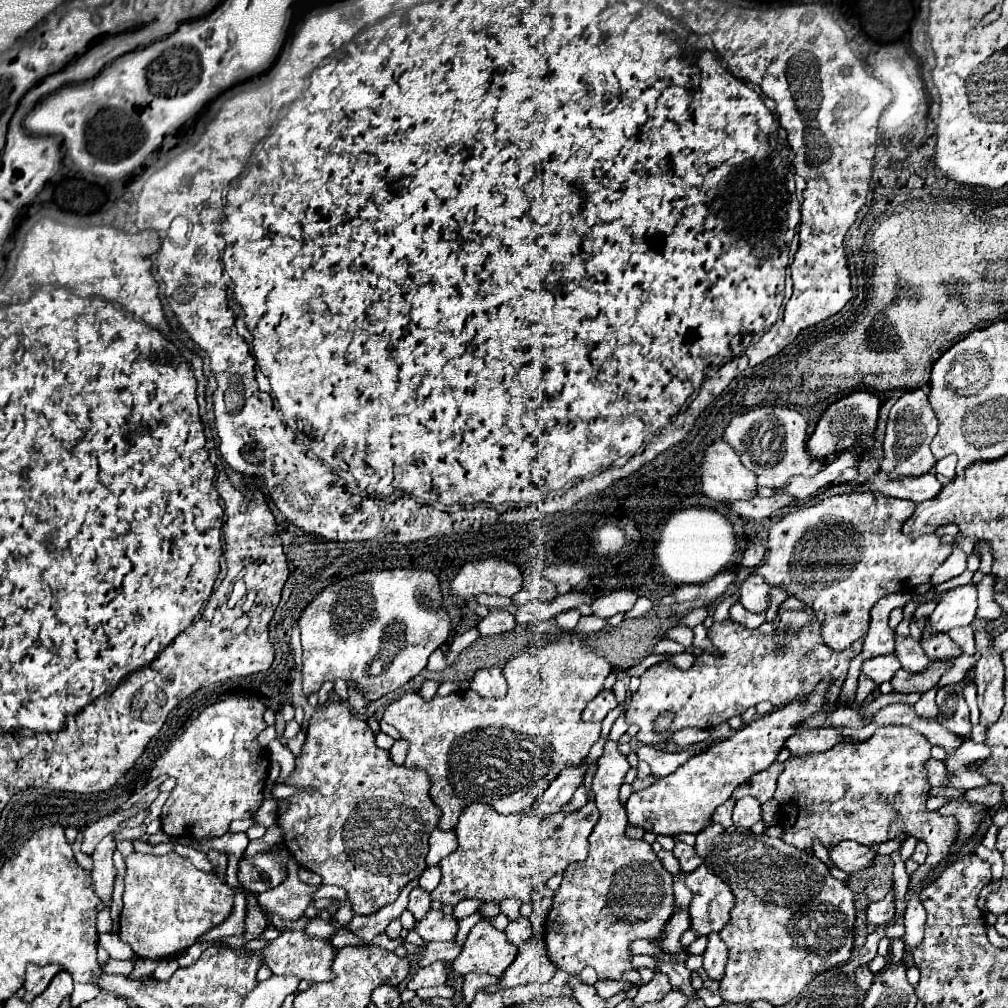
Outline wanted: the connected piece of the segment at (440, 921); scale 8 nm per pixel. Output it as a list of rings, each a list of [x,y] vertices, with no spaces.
[[[429,910],[425,914],[425,918],[415,922],[413,928],[425,942],[429,940],[437,940],[437,942],[445,942],[445,940],[453,940],[457,934],[457,920],[453,916],[445,916],[439,910]]]

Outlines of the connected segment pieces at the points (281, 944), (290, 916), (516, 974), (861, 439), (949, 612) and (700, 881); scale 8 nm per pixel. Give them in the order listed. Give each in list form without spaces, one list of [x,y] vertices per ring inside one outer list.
[[[283,932],[279,938],[271,940],[269,946],[259,950],[263,956],[263,964],[273,972],[273,974],[291,974],[309,982],[325,982],[333,978],[331,972],[331,962],[335,958],[333,946],[321,938],[309,938],[301,932]]]
[[[289,860],[289,878],[279,884],[277,888],[271,888],[269,892],[257,894],[259,906],[265,912],[277,914],[283,920],[299,920],[303,916],[303,910],[311,904],[311,892],[315,890],[309,884],[303,884],[297,876],[297,862]]]
[[[535,910],[531,914],[531,928],[533,936],[519,944],[519,954],[515,962],[505,970],[497,986],[485,988],[487,992],[495,992],[499,988],[511,988],[519,984],[529,984],[529,982],[549,982],[553,974],[557,972],[557,966],[549,960],[547,948],[545,948],[545,938],[543,938],[543,918],[541,912]]]
[[[853,390],[835,400],[825,408],[815,426],[815,432],[811,434],[811,440],[807,442],[809,454],[815,458],[825,458],[841,452],[857,452],[857,456],[861,458],[871,456],[875,452],[875,428],[879,420],[879,408],[881,402],[871,390]]]
[[[973,582],[949,588],[941,594],[931,614],[933,632],[949,632],[951,628],[971,624],[977,610],[977,586]]]
[[[705,864],[687,874],[685,884],[693,892],[689,906],[691,930],[697,932],[697,936],[719,932],[727,924],[735,902],[731,888],[719,876],[711,874]]]

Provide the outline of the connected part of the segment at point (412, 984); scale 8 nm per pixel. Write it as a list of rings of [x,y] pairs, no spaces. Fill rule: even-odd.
[[[433,962],[425,968],[419,968],[415,972],[415,976],[409,980],[407,988],[417,990],[417,988],[423,988],[423,986],[437,986],[437,984],[443,984],[445,980],[447,980],[445,962]]]

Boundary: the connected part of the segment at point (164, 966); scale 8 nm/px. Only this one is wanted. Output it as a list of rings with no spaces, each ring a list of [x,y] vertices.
[[[175,958],[169,960],[161,960],[153,974],[158,980],[168,980],[172,974],[179,968]]]

